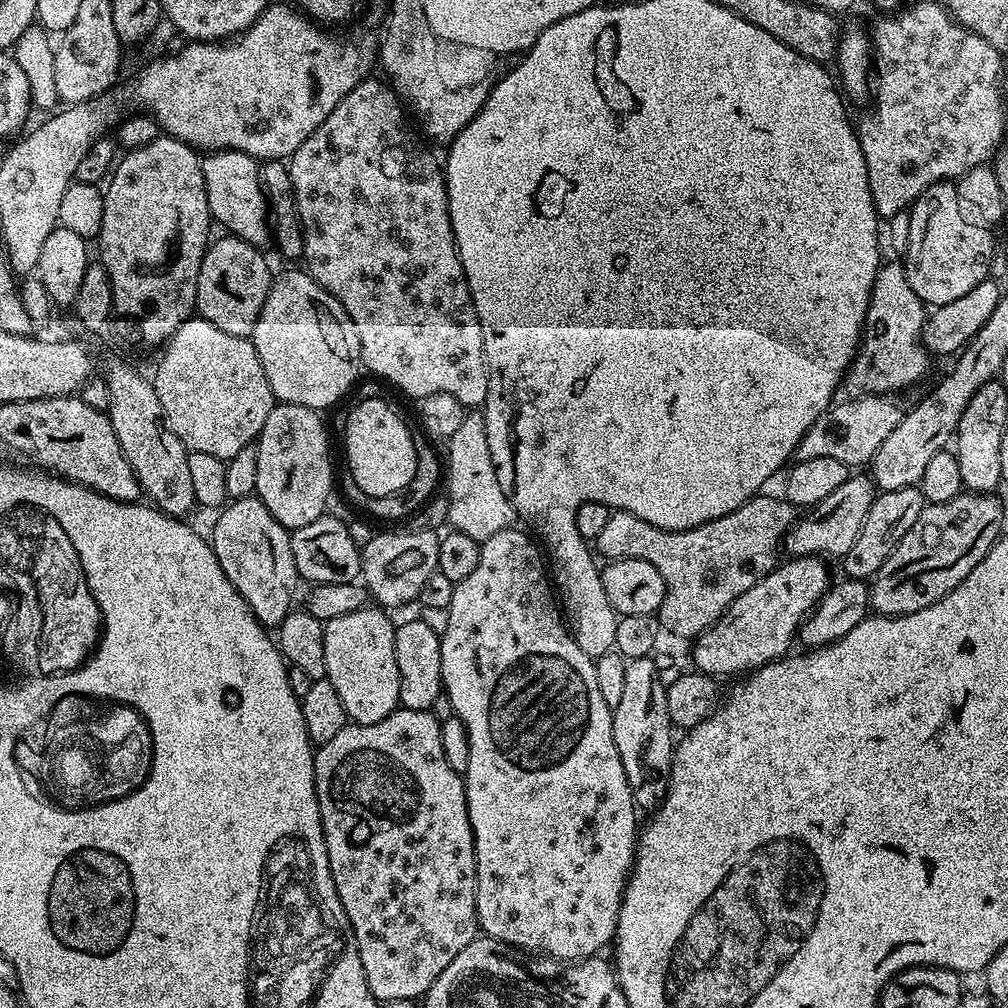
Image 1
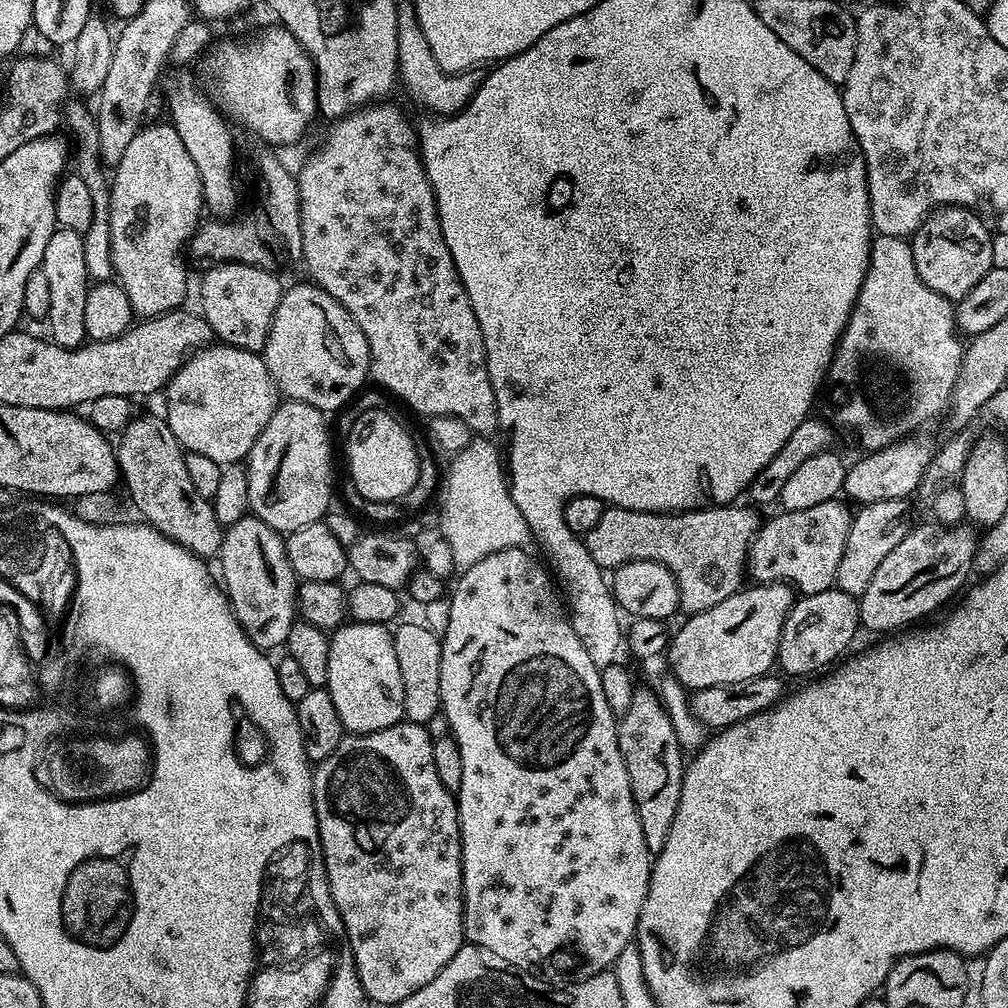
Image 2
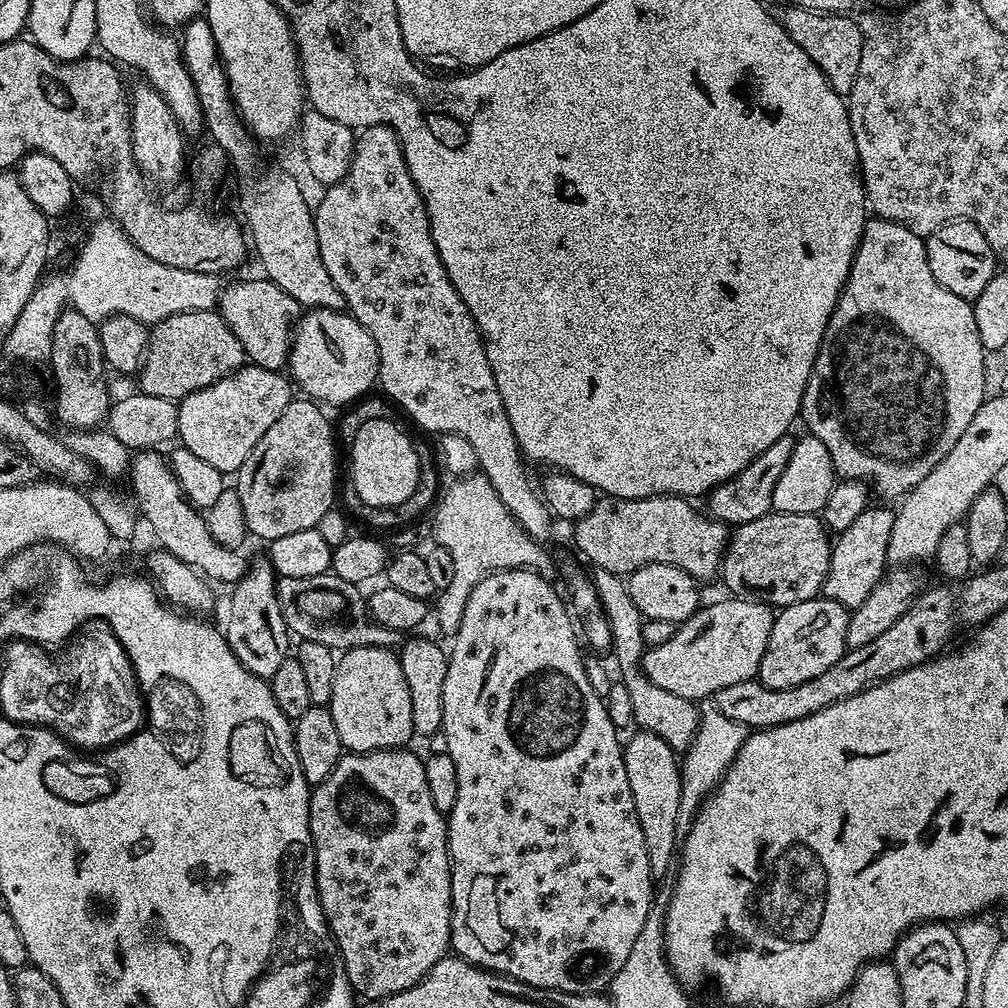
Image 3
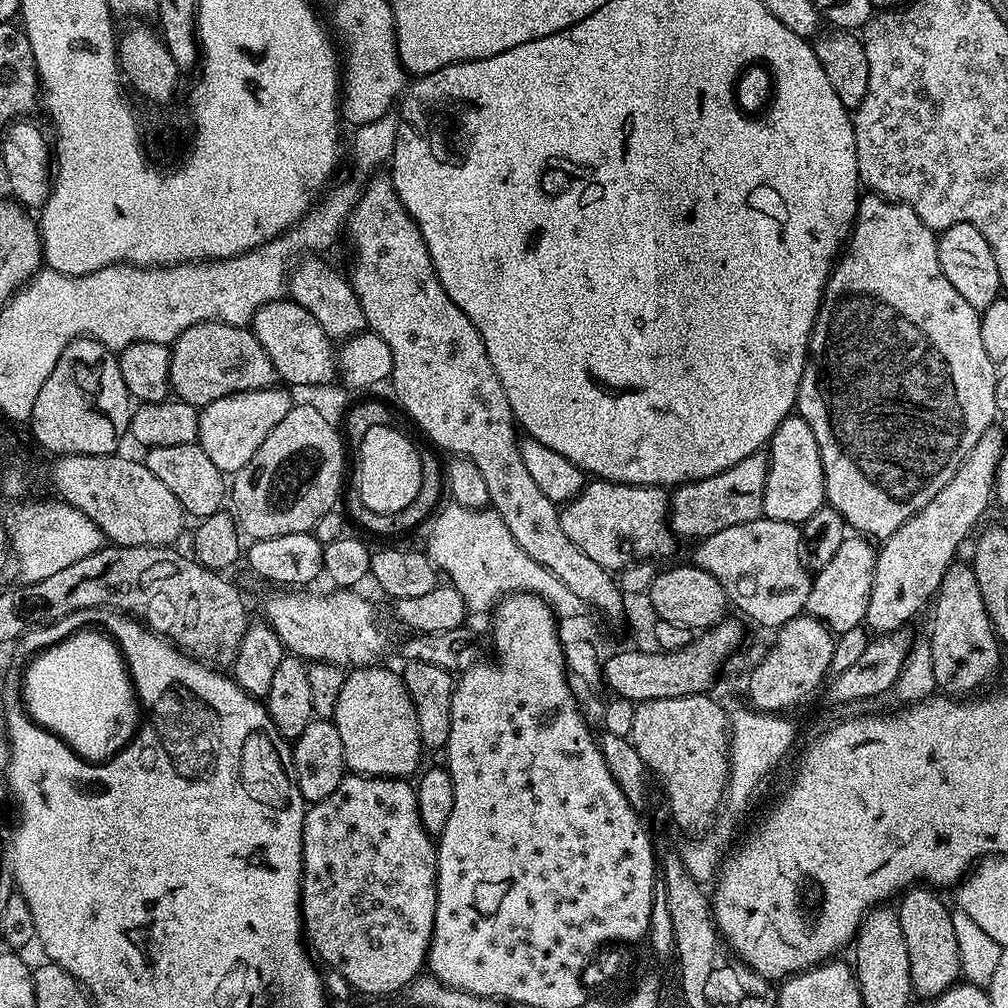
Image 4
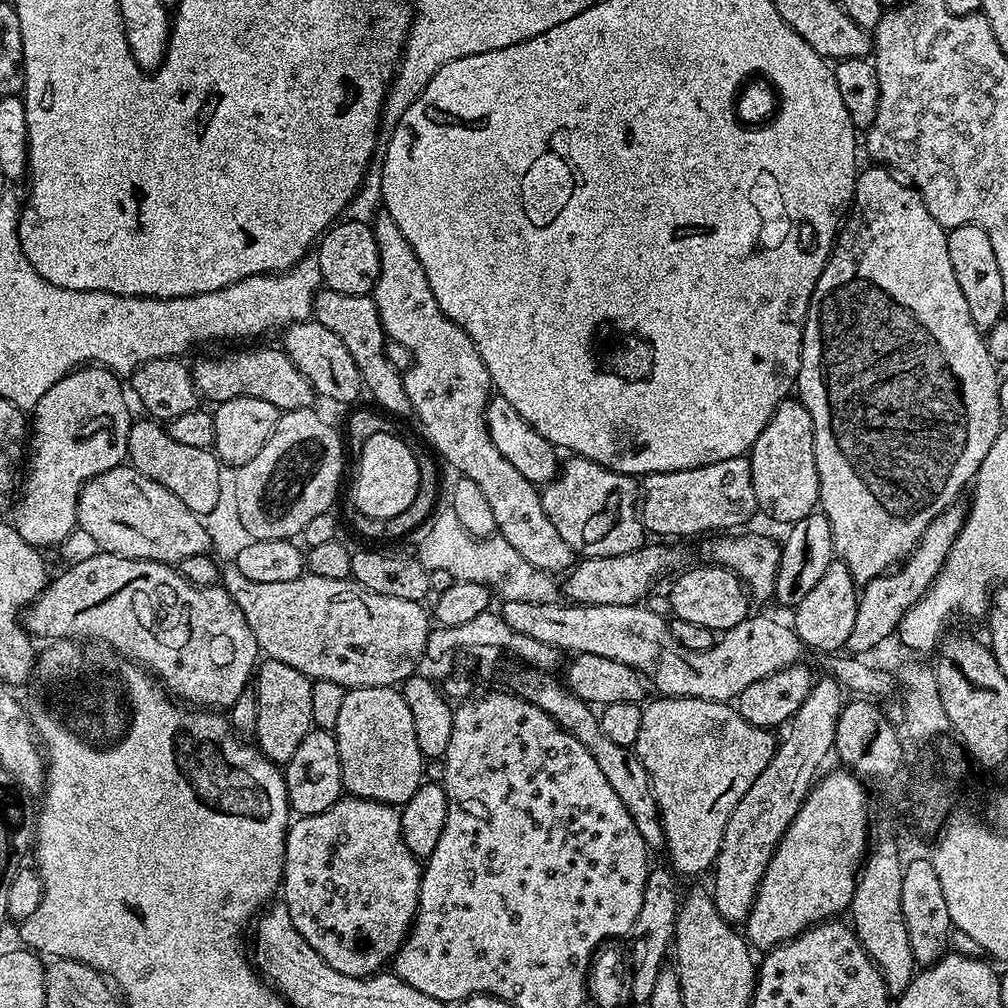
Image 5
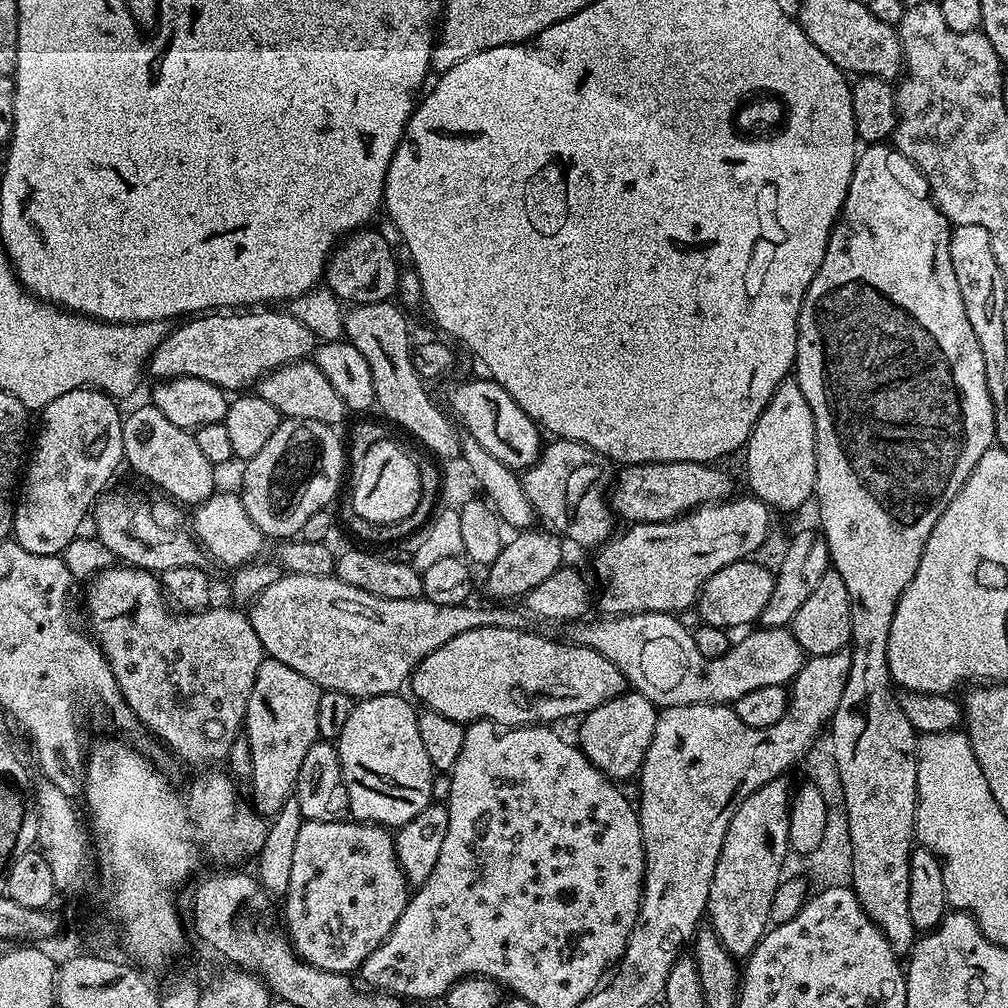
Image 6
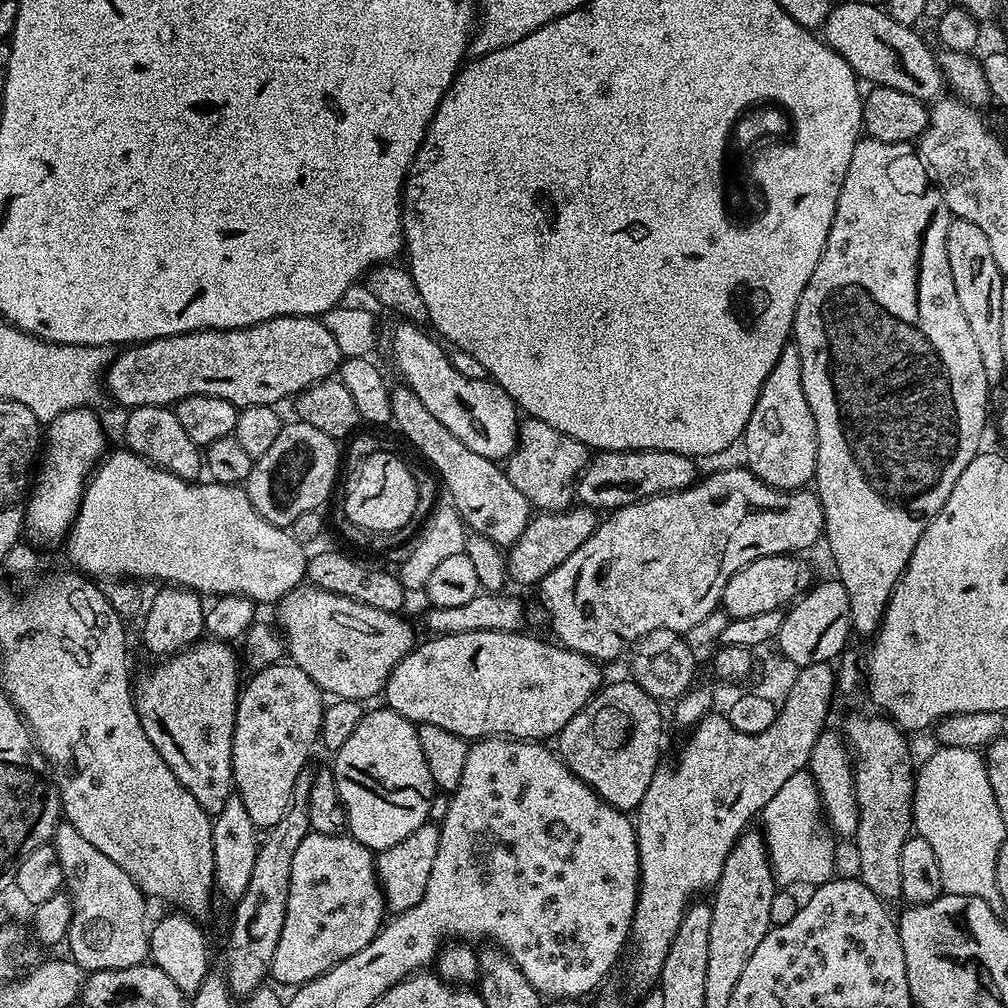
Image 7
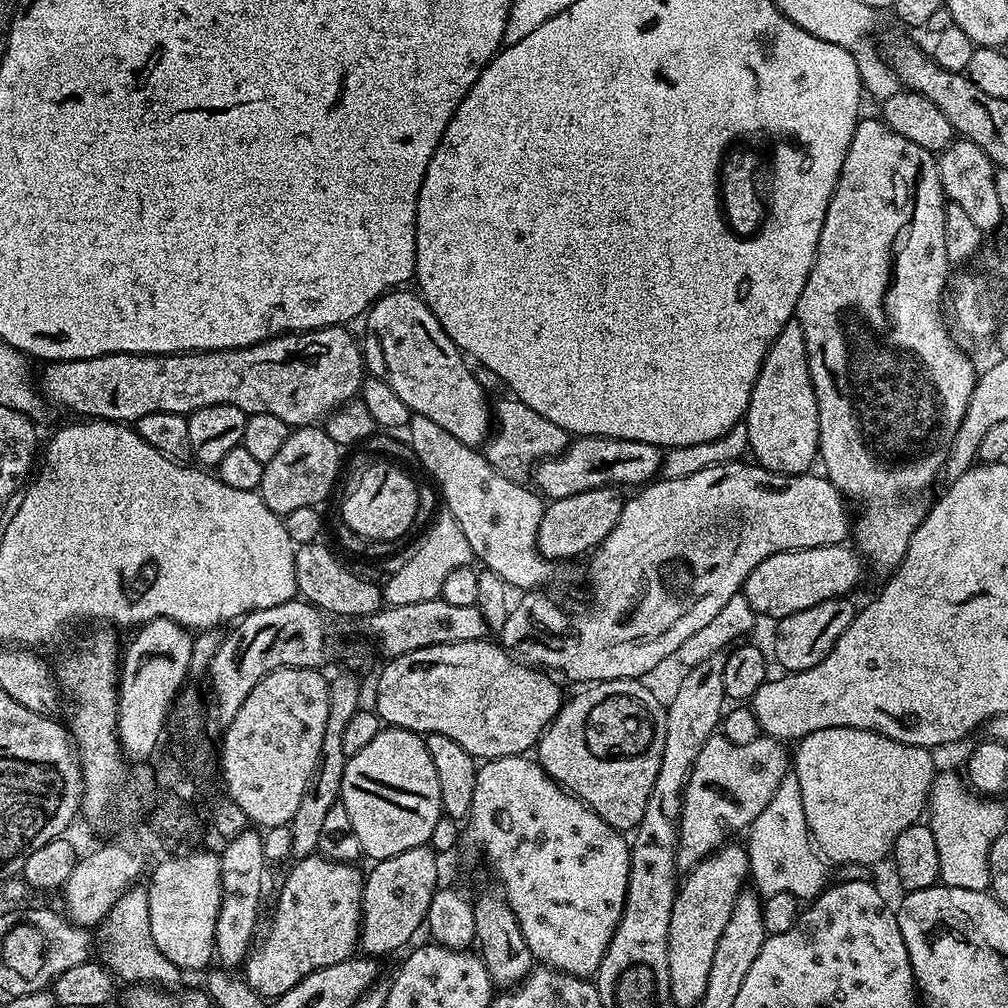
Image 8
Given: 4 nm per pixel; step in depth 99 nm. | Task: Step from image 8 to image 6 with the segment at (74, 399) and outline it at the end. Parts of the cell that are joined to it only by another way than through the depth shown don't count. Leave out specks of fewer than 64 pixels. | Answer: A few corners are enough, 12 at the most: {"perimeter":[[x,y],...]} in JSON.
{"perimeter":[[291,311],[200,314],[148,359],[157,381],[248,390],[313,355]]}

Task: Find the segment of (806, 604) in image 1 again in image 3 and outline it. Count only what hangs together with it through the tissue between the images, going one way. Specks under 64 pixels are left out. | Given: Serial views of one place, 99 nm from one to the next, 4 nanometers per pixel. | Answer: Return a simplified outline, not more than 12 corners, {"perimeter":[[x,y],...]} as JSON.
{"perimeter":[[697,608],[645,651],[654,686],[699,702],[757,675],[773,609]]}

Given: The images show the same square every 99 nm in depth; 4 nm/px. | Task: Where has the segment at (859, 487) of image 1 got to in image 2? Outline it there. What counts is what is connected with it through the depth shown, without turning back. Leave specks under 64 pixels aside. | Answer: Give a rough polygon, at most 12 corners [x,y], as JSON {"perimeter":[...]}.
{"perimeter":[[837,498],[767,517],[747,575],[833,587],[854,515]]}

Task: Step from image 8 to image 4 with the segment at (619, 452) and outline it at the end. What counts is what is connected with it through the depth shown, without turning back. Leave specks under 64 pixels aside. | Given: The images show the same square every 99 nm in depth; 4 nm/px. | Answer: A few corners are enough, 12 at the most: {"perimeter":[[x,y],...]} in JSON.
{"perimeter":[[768,453],[679,485],[668,523],[703,538],[764,516]]}

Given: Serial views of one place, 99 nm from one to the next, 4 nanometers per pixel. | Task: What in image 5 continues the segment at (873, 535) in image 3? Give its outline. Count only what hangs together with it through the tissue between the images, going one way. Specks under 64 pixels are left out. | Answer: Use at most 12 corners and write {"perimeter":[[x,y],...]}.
{"perimeter":[[833,559],[790,623],[801,645],[839,653],[860,595]]}

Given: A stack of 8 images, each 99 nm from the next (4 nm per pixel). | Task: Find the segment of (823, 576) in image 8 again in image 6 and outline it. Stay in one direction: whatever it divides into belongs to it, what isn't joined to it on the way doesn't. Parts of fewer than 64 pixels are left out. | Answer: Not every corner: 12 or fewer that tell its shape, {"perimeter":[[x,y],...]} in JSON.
{"perimeter":[[755,559],[722,566],[700,587],[700,620],[755,625],[776,585]]}

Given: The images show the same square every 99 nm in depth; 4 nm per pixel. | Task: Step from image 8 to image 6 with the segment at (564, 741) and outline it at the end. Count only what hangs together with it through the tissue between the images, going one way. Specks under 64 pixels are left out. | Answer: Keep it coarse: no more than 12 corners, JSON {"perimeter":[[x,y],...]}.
{"perimeter":[[635,690],[579,721],[578,747],[609,780],[633,779],[656,705]]}

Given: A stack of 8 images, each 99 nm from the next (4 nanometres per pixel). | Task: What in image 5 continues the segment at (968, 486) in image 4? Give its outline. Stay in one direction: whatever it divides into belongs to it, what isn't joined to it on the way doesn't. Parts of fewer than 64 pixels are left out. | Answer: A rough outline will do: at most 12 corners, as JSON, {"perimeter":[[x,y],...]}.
{"perimeter":[[953,506],[902,565],[863,585],[849,655],[893,637],[964,524]]}

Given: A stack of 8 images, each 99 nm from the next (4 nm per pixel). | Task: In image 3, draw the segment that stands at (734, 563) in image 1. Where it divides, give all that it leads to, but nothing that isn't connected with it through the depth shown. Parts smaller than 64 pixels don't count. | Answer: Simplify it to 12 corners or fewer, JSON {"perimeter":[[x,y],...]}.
{"perimeter":[[683,496],[597,499],[575,521],[592,566],[717,579],[729,525]]}

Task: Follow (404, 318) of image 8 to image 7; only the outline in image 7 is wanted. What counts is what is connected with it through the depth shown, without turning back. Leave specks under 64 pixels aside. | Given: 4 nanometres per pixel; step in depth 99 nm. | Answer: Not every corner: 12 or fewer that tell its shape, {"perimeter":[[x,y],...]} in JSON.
{"perimeter":[[414,323],[392,332],[392,364],[422,406],[474,454],[507,461],[518,409],[474,381]]}

